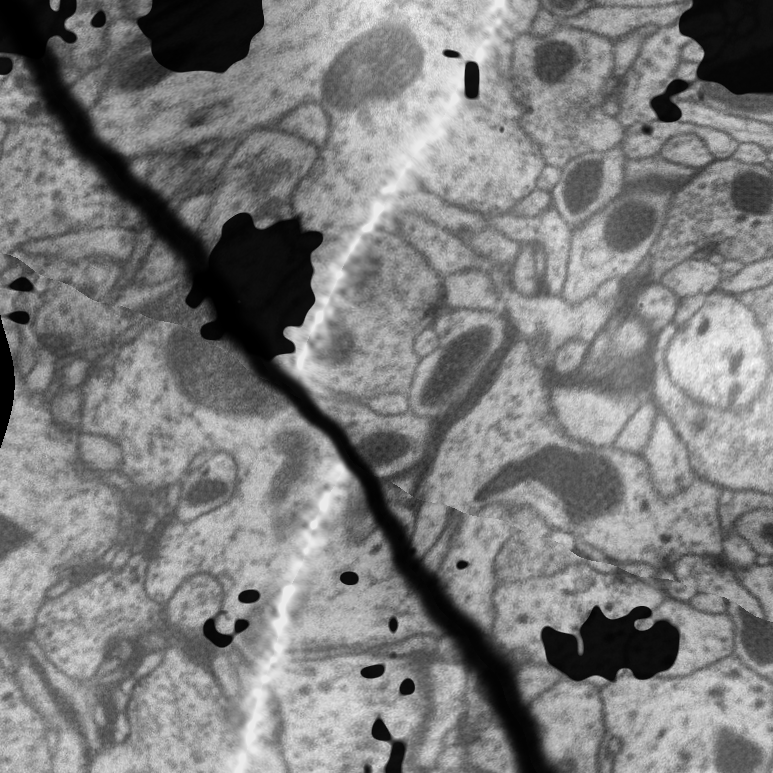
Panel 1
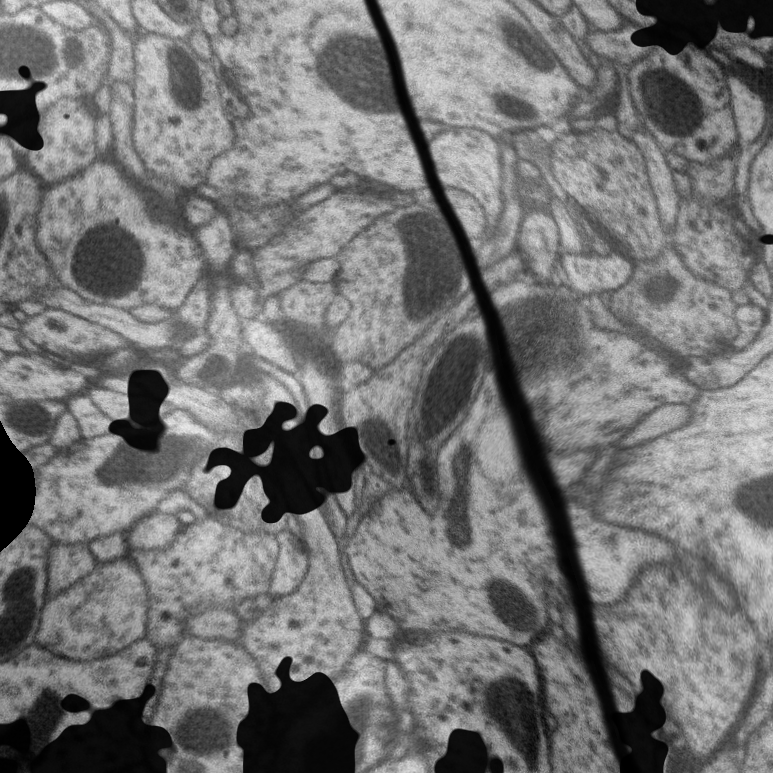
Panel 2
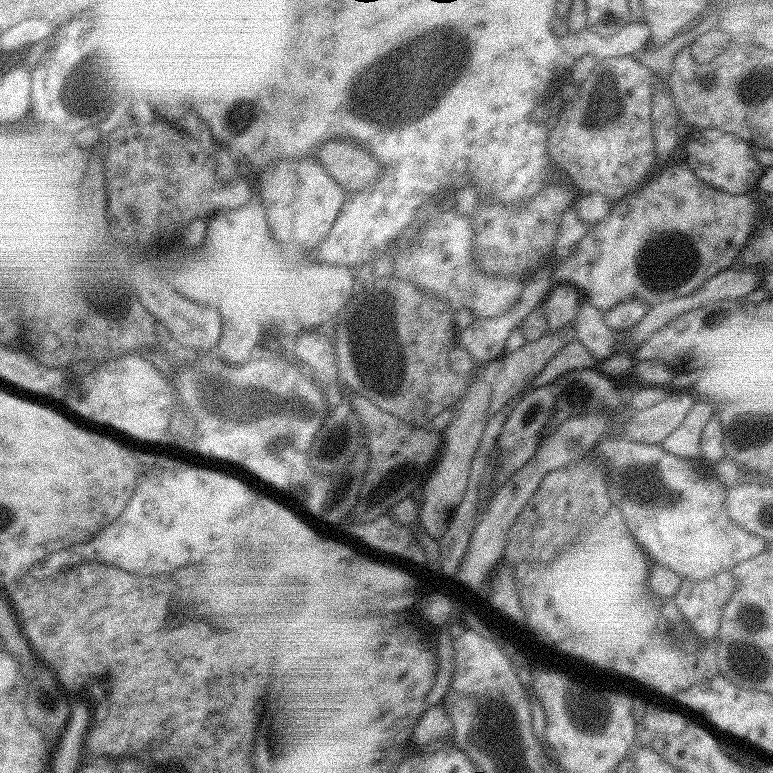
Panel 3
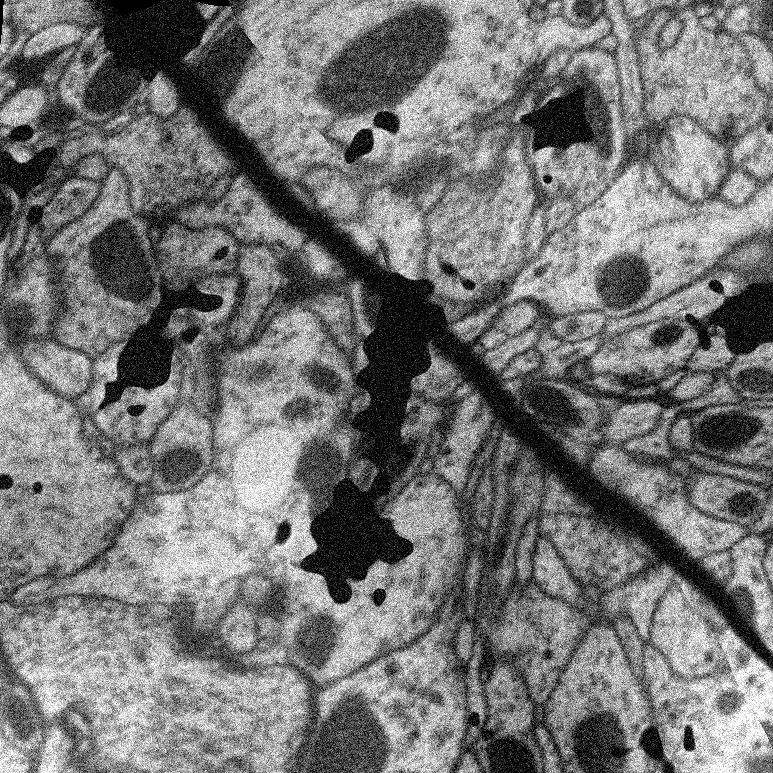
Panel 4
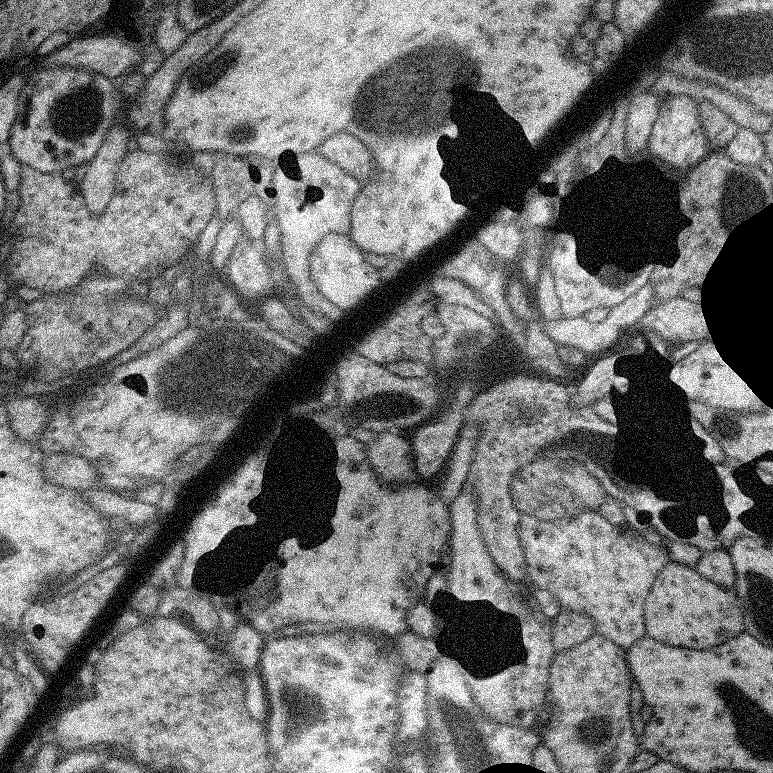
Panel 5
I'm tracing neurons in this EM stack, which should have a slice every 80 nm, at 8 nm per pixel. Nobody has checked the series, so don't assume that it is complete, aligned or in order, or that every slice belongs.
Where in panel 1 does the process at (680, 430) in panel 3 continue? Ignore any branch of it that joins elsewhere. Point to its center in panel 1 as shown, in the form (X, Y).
(633, 436)

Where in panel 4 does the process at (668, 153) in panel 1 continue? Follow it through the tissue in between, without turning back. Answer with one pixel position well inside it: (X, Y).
(690, 159)

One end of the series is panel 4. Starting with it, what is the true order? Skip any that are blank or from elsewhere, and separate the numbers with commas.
4, 3, 2, 5, 1

